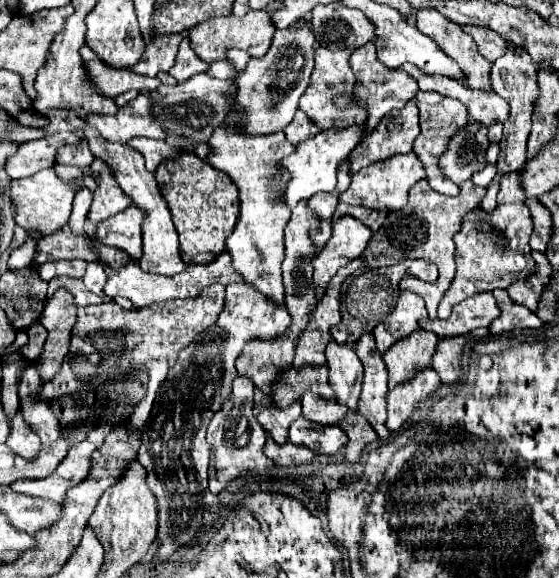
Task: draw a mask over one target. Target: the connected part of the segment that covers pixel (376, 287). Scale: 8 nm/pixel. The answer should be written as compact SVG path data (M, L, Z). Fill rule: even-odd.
M403 259L391 267L381 267L381 269L361 267L349 279L345 279L343 289L341 289L341 315L343 315L343 319L331 331L333 339L341 345L353 347L357 343L357 339L361 339L361 335L371 333L381 321L385 321L397 303L397 283L405 273L413 273L427 283L435 283L439 277L437 265L433 265L425 259ZM387 281L389 281L389 289L387 289Z

